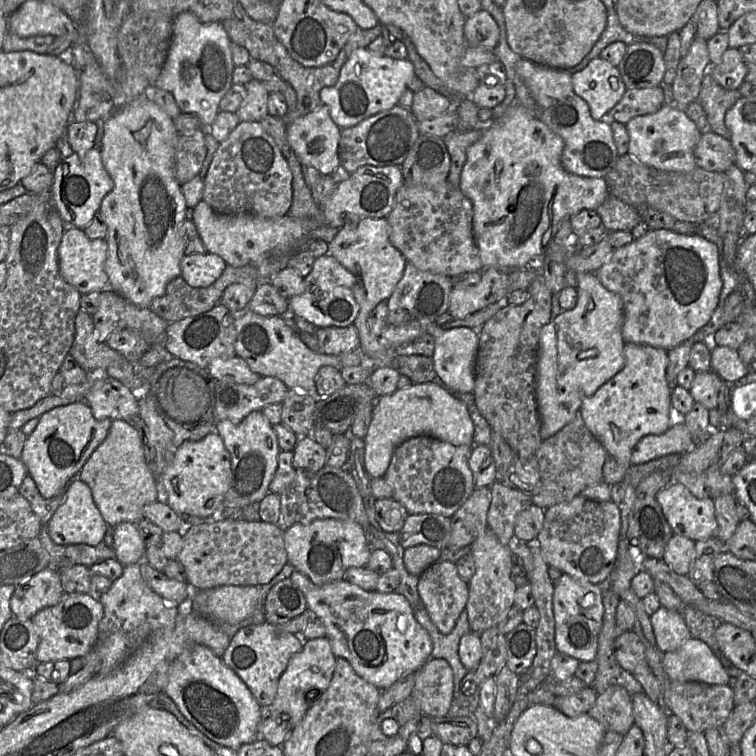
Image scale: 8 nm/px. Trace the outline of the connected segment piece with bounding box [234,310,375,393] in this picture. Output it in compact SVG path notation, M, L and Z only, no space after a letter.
M250 310L235 315L236 339L235 355L244 359L249 368L262 376L281 380L288 389L298 389L303 393L315 393L315 375L322 366L332 366L338 370L345 366L374 368L374 360L361 349L338 355L328 355L312 351L294 332L289 322L282 316L262 316Z

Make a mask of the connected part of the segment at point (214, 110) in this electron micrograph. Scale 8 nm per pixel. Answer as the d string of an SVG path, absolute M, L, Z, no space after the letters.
M182 12L174 18L168 55L153 84L170 92L180 111L196 115L203 128L213 124L220 111L220 101L233 84L235 64L231 44L222 22L203 23L190 12Z

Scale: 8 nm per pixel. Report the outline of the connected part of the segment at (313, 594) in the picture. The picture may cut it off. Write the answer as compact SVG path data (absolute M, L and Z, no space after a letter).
M294 570L290 576L293 583L305 595L308 608L324 623L326 637L331 642L335 656L348 660L355 672L378 689L386 689L402 677L415 673L429 659L433 642L427 630L417 621L408 599L400 593L382 593L364 590L346 579L324 585L314 584L305 574Z

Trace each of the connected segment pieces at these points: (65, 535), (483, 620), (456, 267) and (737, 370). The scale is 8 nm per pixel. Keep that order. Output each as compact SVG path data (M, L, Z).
M71 481L65 491L65 498L51 519L47 522L47 531L57 545L86 544L97 546L103 541L107 524L95 505L90 487L80 481Z
M489 528L472 543L471 552L475 562L475 574L468 582L469 598L466 605L471 631L482 633L497 626L515 605L516 584L512 580L512 550L503 544Z
M447 181L433 187L404 183L396 194L393 210L386 217L390 226L390 241L418 269L453 277L467 272L483 271L479 249L473 233L473 204L459 187Z
M716 345L712 347L711 369L728 384L736 383L749 373L739 357L738 350Z

